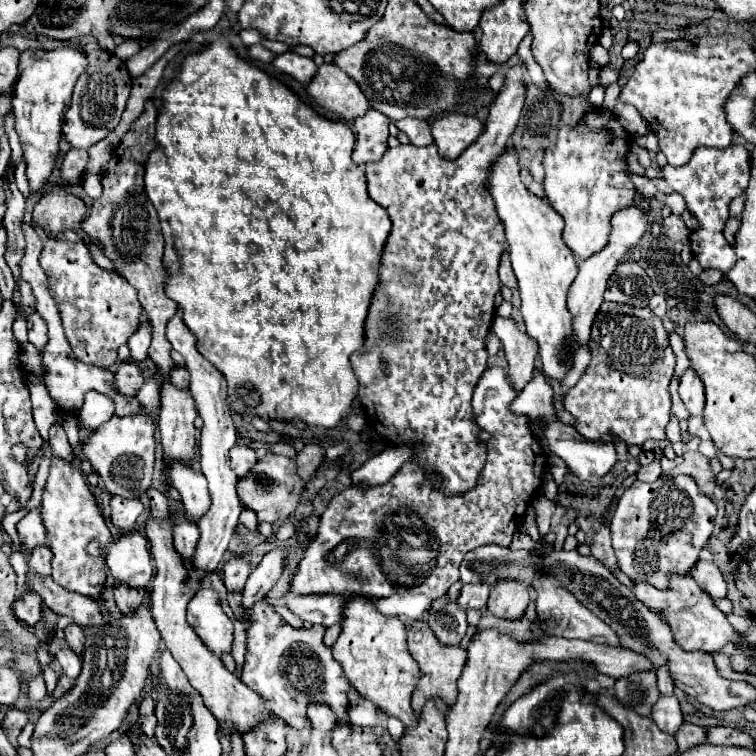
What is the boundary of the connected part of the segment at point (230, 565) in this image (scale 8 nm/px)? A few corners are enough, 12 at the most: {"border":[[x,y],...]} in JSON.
{"border":[[244,559],[224,563],[228,593],[242,593],[250,573]]}

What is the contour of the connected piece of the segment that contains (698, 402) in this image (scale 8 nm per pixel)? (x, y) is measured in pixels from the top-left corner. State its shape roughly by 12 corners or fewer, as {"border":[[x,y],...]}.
{"border":[[690,369],[680,379],[680,399],[690,415],[704,411],[704,383]]}

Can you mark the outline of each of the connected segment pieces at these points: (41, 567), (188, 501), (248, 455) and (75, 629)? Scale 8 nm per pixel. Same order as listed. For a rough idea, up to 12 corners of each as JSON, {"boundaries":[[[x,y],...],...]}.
{"boundaries":[[[42,545],[28,557],[38,577],[50,575],[52,551]],[[170,463],[186,519],[200,521],[212,505],[198,465]],[[252,445],[230,449],[232,471],[238,479],[252,473],[258,461]],[[78,625],[64,629],[66,643],[74,651],[82,651],[86,643],[84,629]]]}

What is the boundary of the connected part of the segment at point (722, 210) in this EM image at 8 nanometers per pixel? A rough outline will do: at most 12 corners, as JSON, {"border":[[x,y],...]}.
{"border":[[744,145],[694,149],[664,181],[700,221],[690,235],[702,269],[736,263],[722,229],[750,181]]}

